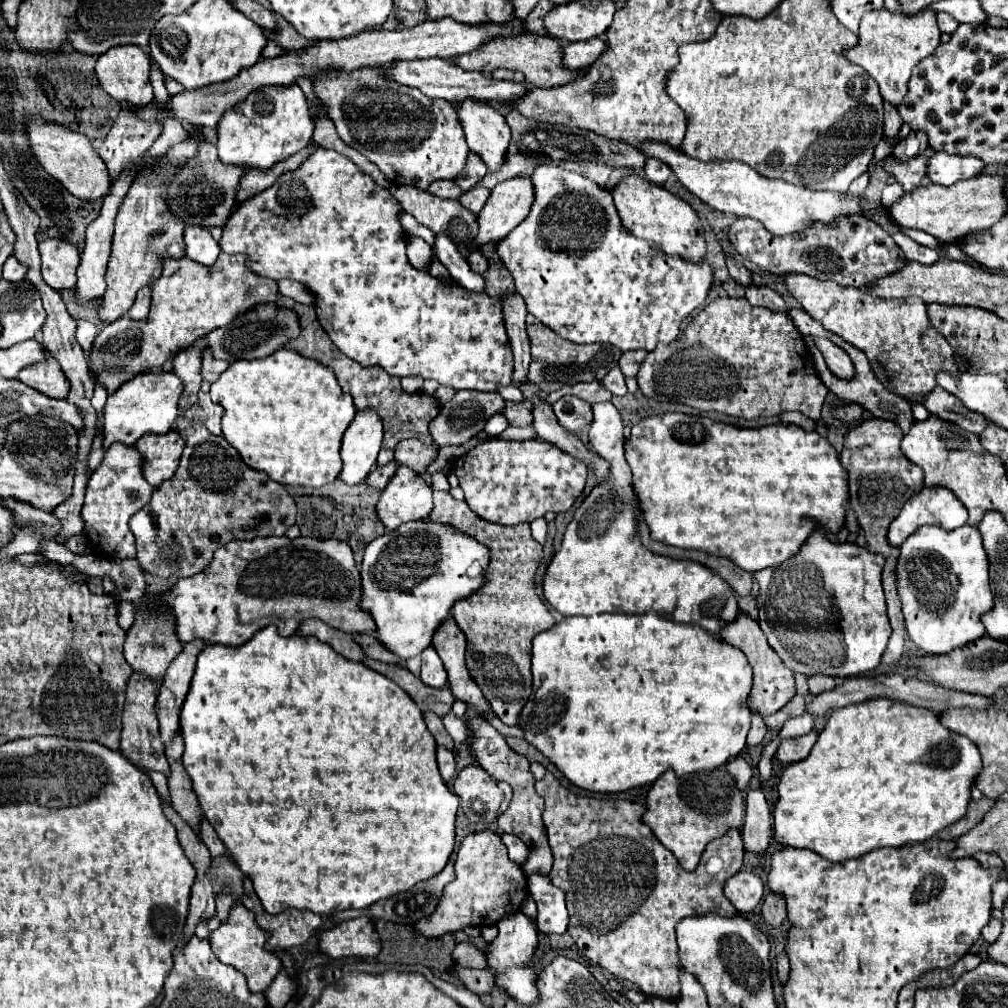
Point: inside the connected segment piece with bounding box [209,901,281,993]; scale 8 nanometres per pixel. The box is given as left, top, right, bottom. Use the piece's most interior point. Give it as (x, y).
(238, 942)

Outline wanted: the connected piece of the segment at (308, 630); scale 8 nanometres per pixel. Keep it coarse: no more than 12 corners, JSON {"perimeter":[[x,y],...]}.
{"perimeter":[[307,619],[297,635],[313,635],[351,661],[361,661],[363,649],[349,633],[321,619]]}

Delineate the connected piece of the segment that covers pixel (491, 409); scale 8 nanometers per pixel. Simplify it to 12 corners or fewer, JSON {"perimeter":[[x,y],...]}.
{"perimeter":[[457,391],[429,423],[433,441],[463,445],[487,415],[505,409],[499,393]]}

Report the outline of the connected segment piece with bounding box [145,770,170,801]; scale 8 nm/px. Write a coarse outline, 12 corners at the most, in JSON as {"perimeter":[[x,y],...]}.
{"perimeter":[[145,770],[159,796],[170,801],[167,777]]}

